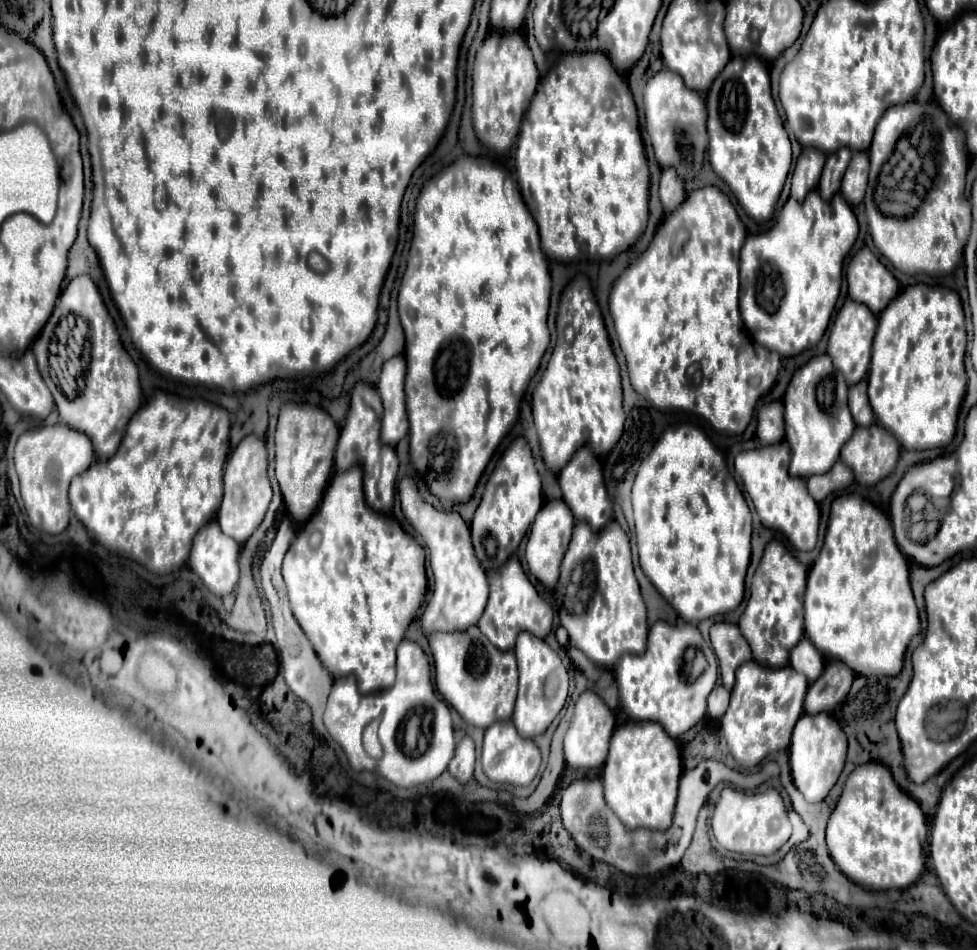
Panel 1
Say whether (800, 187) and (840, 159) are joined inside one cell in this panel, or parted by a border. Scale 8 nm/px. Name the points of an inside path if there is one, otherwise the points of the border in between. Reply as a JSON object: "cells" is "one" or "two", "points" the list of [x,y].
{"cells":"two","points":[[817,188],[827,159],[827,154]]}

